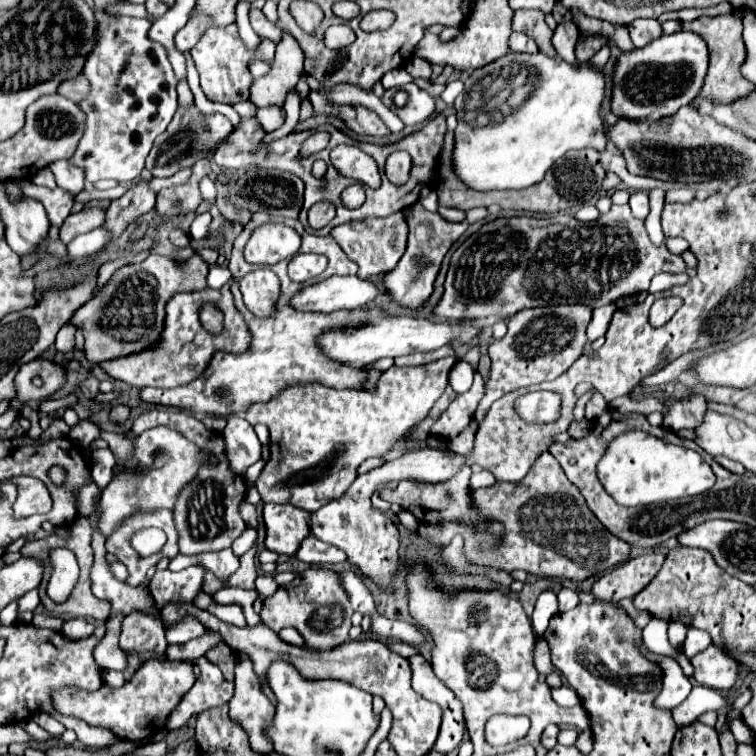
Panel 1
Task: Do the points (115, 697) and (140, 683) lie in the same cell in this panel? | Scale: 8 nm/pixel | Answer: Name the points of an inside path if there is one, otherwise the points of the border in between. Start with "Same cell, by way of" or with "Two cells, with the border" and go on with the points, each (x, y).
Same cell, by way of (131, 694)

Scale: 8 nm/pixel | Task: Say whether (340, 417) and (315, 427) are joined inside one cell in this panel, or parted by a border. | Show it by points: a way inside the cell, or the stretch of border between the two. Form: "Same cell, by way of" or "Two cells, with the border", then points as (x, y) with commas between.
Same cell, by way of (332, 422)

